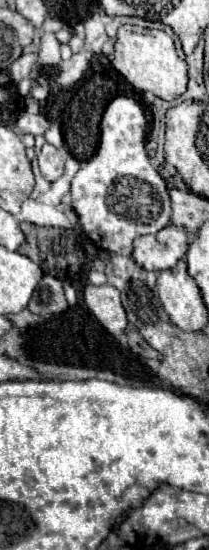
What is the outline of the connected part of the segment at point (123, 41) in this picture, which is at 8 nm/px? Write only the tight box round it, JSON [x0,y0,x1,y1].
[112,26,188,100]

